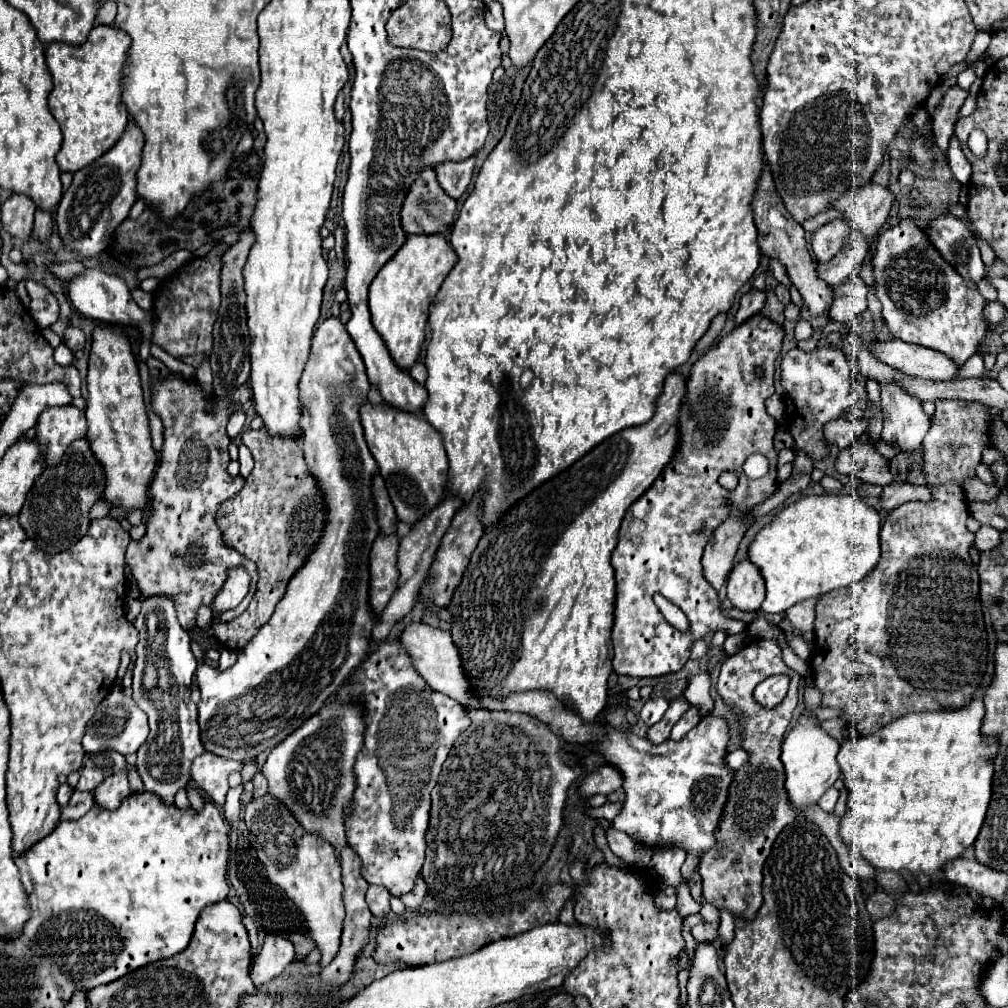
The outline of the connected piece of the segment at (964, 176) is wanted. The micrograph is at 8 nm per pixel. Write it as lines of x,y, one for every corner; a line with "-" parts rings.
952,138
952,142
950,142
948,156
950,156
950,170
952,170
954,178
956,178
962,186
966,186
966,184
970,182
972,170
970,170
970,162
966,160
966,156
964,156
960,144
956,142
956,138

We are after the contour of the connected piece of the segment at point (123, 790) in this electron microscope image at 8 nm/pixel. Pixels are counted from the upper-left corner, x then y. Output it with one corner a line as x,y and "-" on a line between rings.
122,770
100,782
100,786
94,790
94,800
102,808
118,808
122,798
126,798
128,794
128,770

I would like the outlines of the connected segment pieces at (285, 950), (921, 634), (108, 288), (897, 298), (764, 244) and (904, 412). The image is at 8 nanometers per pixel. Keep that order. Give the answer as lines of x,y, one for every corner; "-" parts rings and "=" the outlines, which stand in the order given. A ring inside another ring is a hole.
268,934
260,954
252,960
252,970
250,970
252,982
256,986
270,982
292,962
292,958
294,958
292,942
282,936
=
956,482
928,484
928,488
932,492
928,502
906,502
886,516
880,530
882,556
878,566
862,582
834,590
822,596
816,604
814,652
810,658
814,684
824,694
824,706
846,710
844,718
852,724
852,730
858,736
874,734
908,712
956,710
970,704
986,670
988,644
978,594
980,580
970,558
974,534
966,528
968,502
964,490
958,490
-
912,680
970,680
970,686
958,688
954,694
918,688
=
100,266
94,268
86,268
82,274
72,276
72,280
68,282
68,298
72,302
72,306
82,312
84,316
92,318
92,320
100,320
100,322
110,322
110,324
124,324
124,326
136,326
140,330
140,352
142,356
148,356
150,352
150,334
152,334
152,326
154,326
154,318
150,312
144,312
130,296
130,288
126,286
126,282
114,274
104,272
=
902,220
898,226
884,230
876,240
872,264
876,296
882,302
882,318
892,336
938,350
958,366
976,352
988,328
982,318
986,300
974,282
954,274
954,268
932,248
922,228
912,220
=
764,164
762,174
758,178
758,188
756,194
752,198
752,210
754,210
754,224
758,230
758,246
764,254
768,254
770,258
776,258
784,264
788,278
792,280
792,284
796,284
798,292
804,298
804,304
808,306
812,316
818,316
822,312
826,312
830,308
832,302
832,290
830,286
826,286
826,282
818,280
818,276
814,274
814,260
810,258
808,250
806,250
806,240
804,240
804,230
802,226
784,210
782,200
774,188
774,180
770,174
768,164
=
894,382
880,384
880,402
884,410
882,440
898,444
902,452
916,456
916,448
930,428
930,418
922,410
922,402

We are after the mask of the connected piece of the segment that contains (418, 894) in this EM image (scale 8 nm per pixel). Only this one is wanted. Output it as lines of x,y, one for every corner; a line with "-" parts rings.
418,874
414,888
412,888
408,894
402,894
402,902
404,902
406,908
418,910
420,904
422,904
422,900
424,900
424,896
426,896
426,882
424,882
424,878

